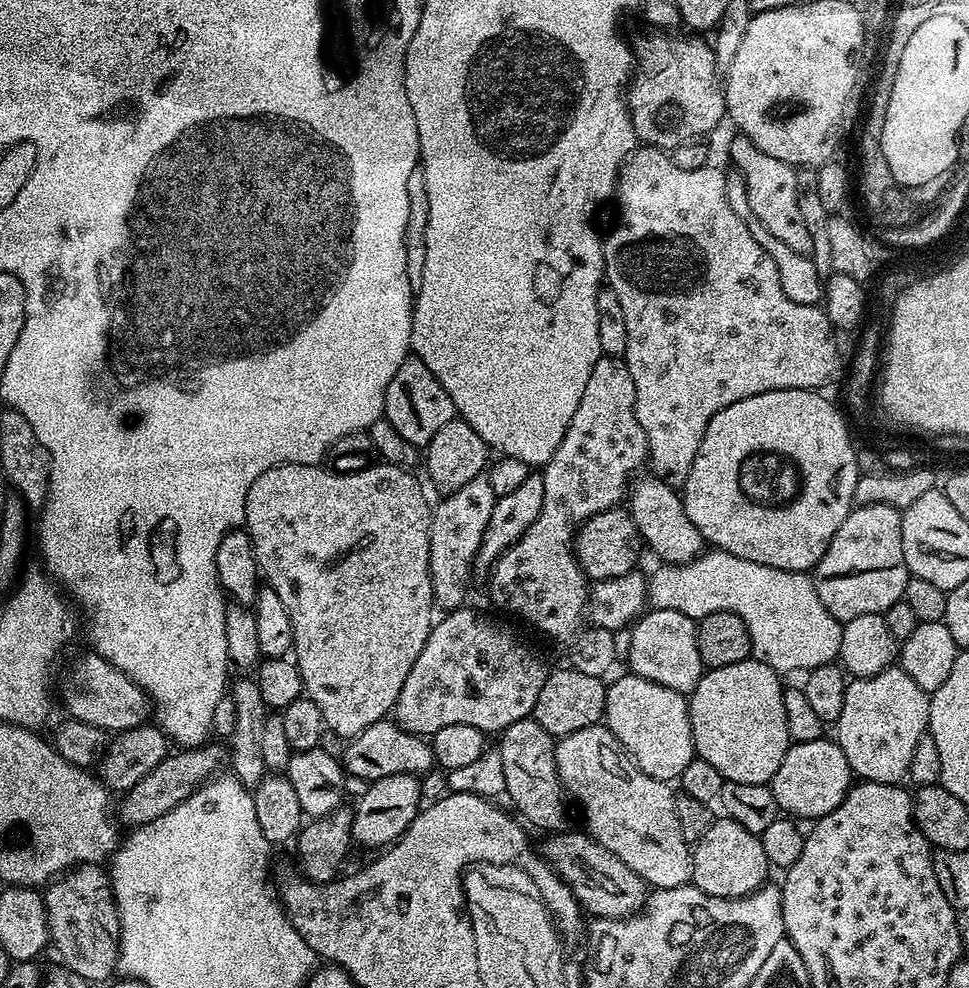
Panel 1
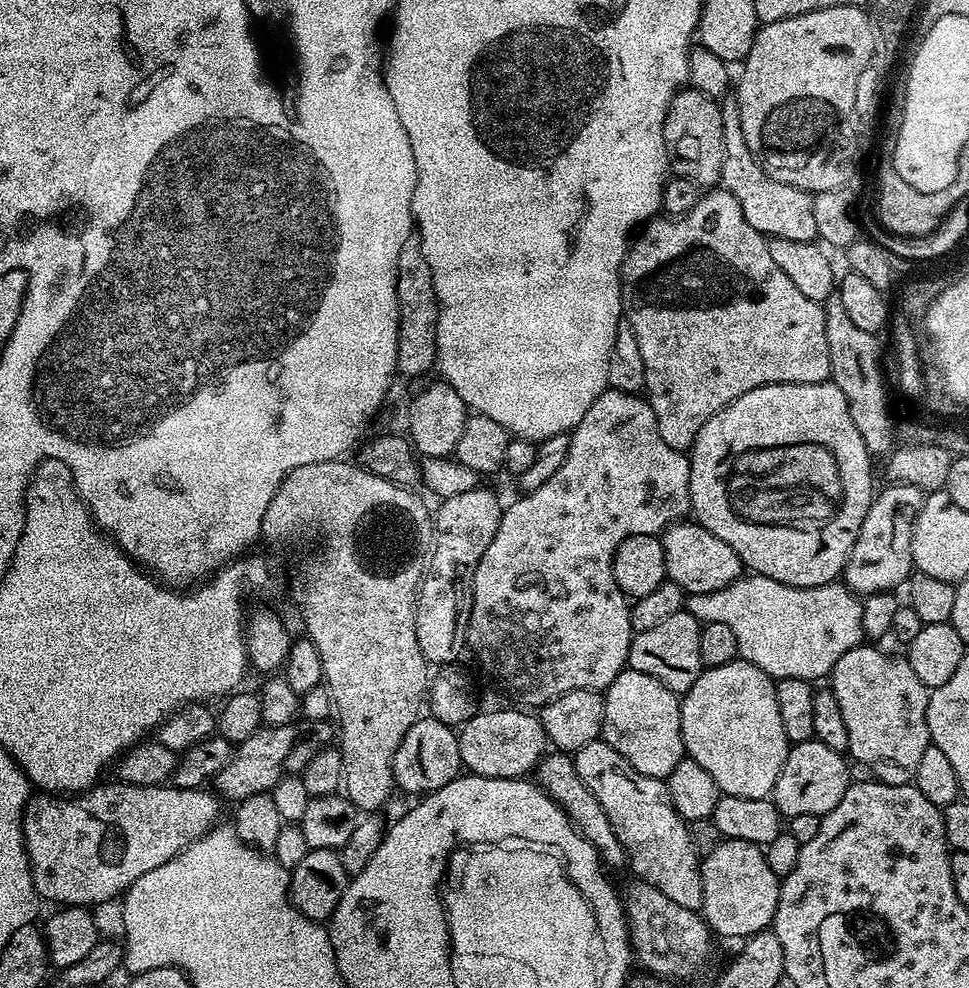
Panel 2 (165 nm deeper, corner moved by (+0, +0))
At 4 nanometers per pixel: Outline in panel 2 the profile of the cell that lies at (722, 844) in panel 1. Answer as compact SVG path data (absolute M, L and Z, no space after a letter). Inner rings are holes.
M721 839L720 844L714 846L714 850L710 850L710 854L701 859L700 877L702 878L702 915L717 937L747 938L756 932L765 931L771 925L778 910L781 877L776 876L774 870L770 870L761 845L741 840Z

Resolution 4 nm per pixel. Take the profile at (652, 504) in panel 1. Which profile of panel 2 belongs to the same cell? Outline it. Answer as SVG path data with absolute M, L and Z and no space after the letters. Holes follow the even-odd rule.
M698 523L672 524L664 529L662 539L666 556L666 577L673 580L688 596L722 590L739 580L742 575L738 554L734 554L734 550L730 550L730 546L722 542L722 538L714 538L710 530Z

